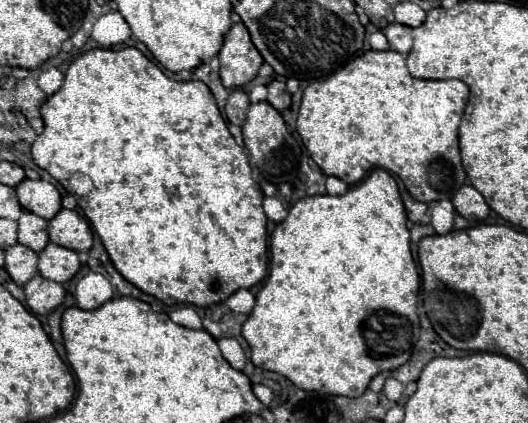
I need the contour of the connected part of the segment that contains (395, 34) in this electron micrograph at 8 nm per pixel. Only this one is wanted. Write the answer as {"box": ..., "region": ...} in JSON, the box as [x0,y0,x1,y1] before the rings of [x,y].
{"box":[383,24,413,56],"region":[[[387,24],[383,28],[383,34],[387,36],[389,48],[393,52],[399,52],[403,56],[411,52],[411,48],[413,48],[413,28],[403,26],[403,24]]]}

